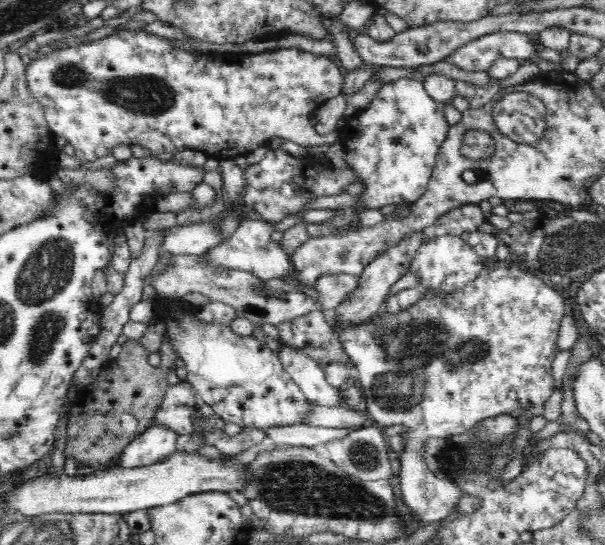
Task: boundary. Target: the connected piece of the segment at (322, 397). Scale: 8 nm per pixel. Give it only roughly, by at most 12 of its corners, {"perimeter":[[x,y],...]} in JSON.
{"perimeter":[[282,342],[278,356],[309,401],[342,405],[315,358]]}

